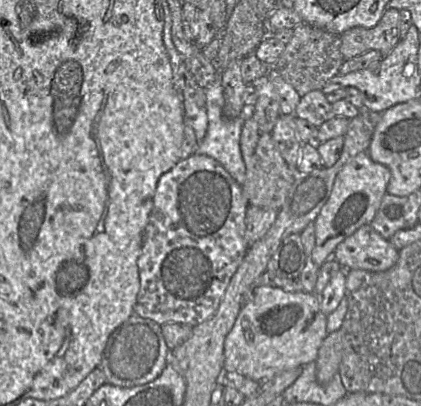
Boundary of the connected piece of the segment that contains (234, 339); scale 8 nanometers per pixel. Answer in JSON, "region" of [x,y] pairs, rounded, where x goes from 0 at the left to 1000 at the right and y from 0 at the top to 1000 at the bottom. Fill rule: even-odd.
{"region":[[[620,704],[572,756],[532,840],[532,916],[563,916],[610,941],[746,892],[774,833],[777,776],[743,719],[684,719]]]}

